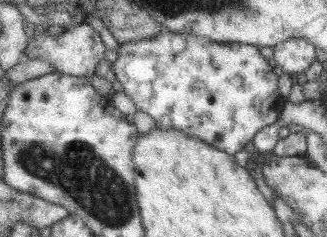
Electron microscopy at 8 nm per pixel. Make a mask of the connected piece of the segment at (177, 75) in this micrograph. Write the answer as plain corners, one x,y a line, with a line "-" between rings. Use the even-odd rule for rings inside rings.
161,27
155,37
119,43
117,53
117,60
111,63
111,70
115,74
115,80
122,85
123,95
128,97
136,110
147,113
149,117
152,117
153,121
156,122
156,127
162,130
167,128
179,130
189,137
195,137
207,143
207,145
211,145
215,149
233,156
234,153
243,149
245,143
249,143
253,139
253,136
259,129
263,129
266,125
271,125
280,115
284,100
281,98
279,92
277,92
277,76
275,76
271,67
267,64
267,60
263,59
260,55
259,48
253,45
220,44
215,41
209,41
207,37
197,37
197,35
190,35
189,33
179,35

